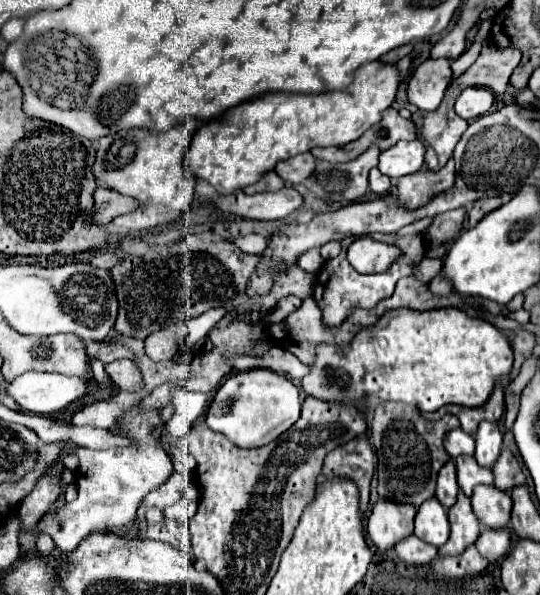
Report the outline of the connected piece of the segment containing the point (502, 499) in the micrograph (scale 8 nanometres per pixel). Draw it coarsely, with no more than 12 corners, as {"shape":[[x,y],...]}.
{"shape":[[479,485],[471,497],[483,527],[505,529],[511,495]]}

